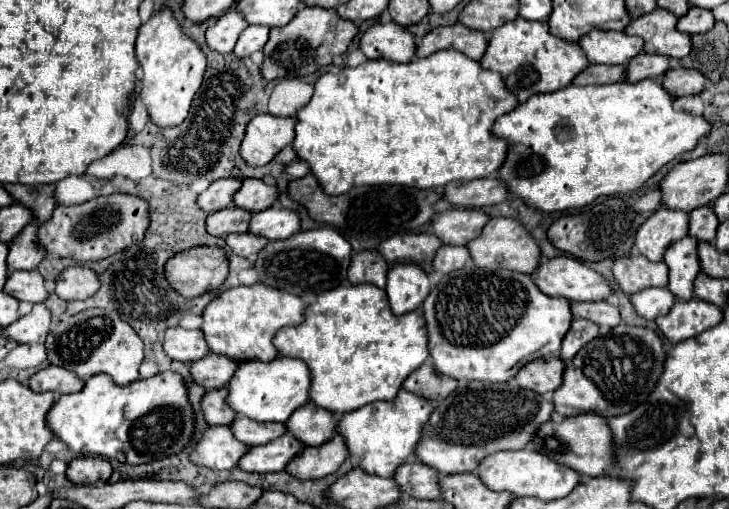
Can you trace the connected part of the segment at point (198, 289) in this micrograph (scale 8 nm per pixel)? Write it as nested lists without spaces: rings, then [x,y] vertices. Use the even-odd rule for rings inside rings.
[[[196,246],[174,254],[166,266],[168,284],[184,298],[196,298],[220,288],[228,276],[228,260],[222,248]]]

